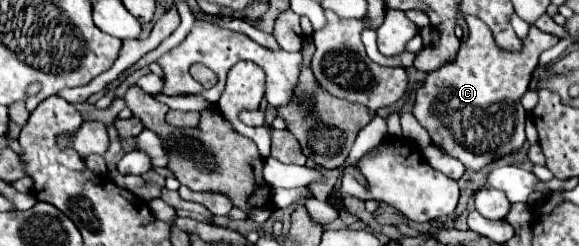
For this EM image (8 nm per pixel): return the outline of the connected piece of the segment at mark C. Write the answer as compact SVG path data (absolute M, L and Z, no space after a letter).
M466 16L464 20L468 36L460 38L456 58L426 74L424 84L416 90L412 114L444 154L458 158L468 170L480 170L524 144L526 110L522 108L520 98L528 90L540 54L558 44L560 38L530 26L530 32L522 40L522 48L510 52L498 48L490 28L482 20L476 16Z

